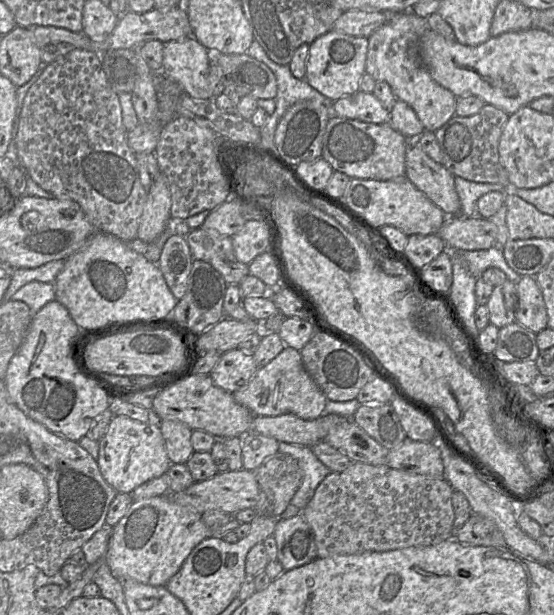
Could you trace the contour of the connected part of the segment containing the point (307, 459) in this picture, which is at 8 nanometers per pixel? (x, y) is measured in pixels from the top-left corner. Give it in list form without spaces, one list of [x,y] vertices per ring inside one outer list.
[[[279,442],[278,452],[289,454],[296,458],[303,470],[303,481],[291,499],[290,504],[304,510],[318,485],[331,471],[315,456],[308,446]]]

